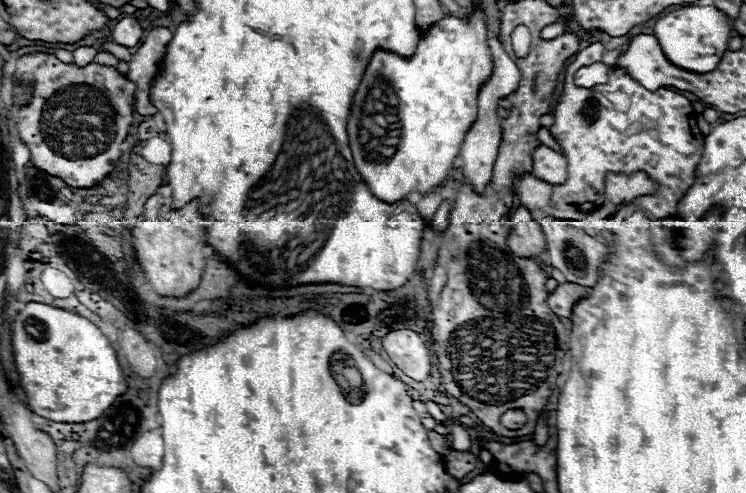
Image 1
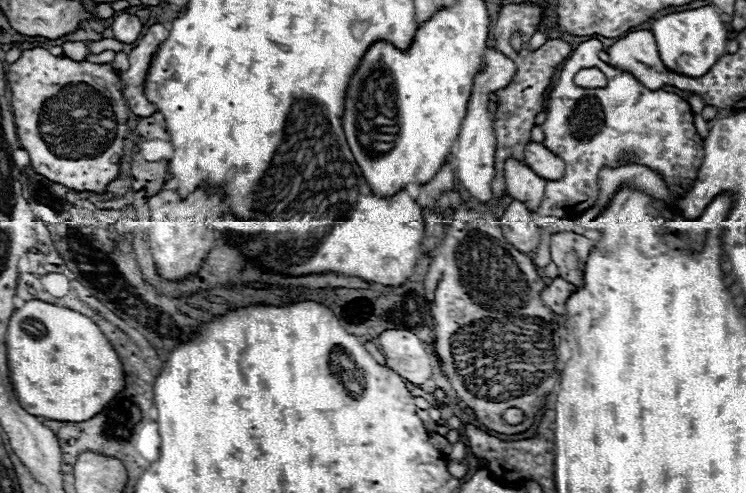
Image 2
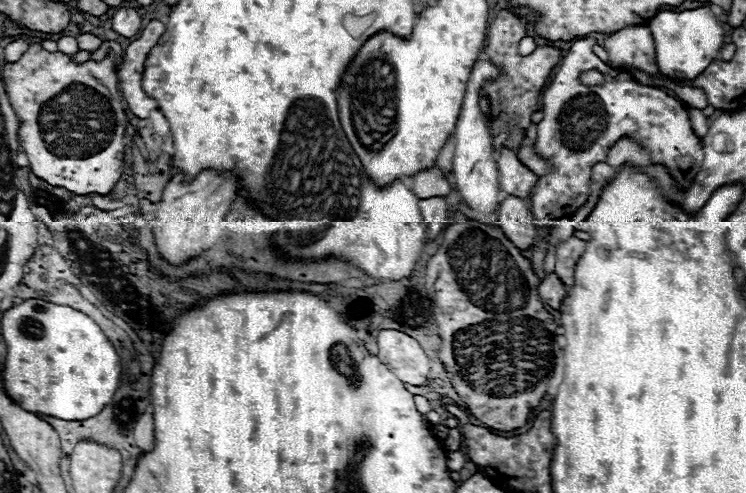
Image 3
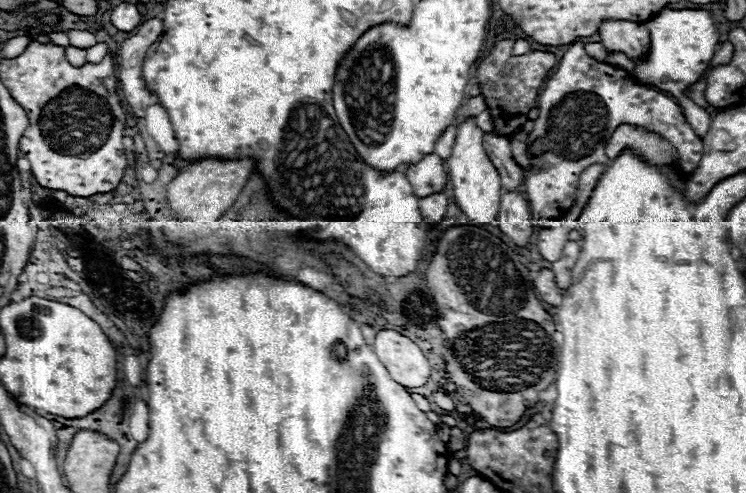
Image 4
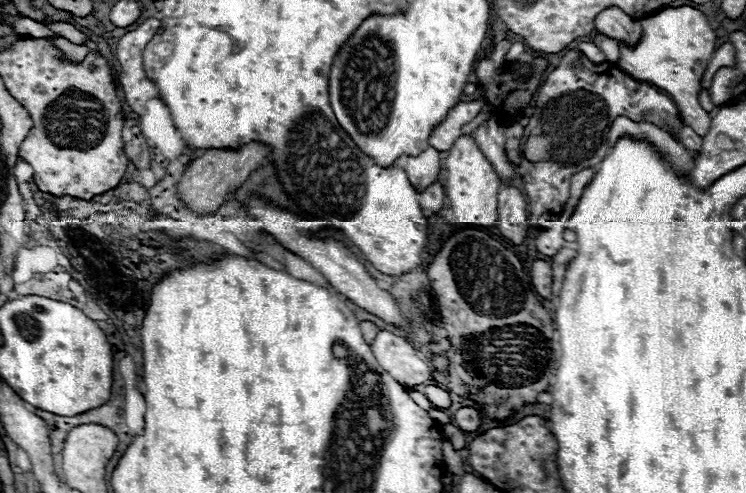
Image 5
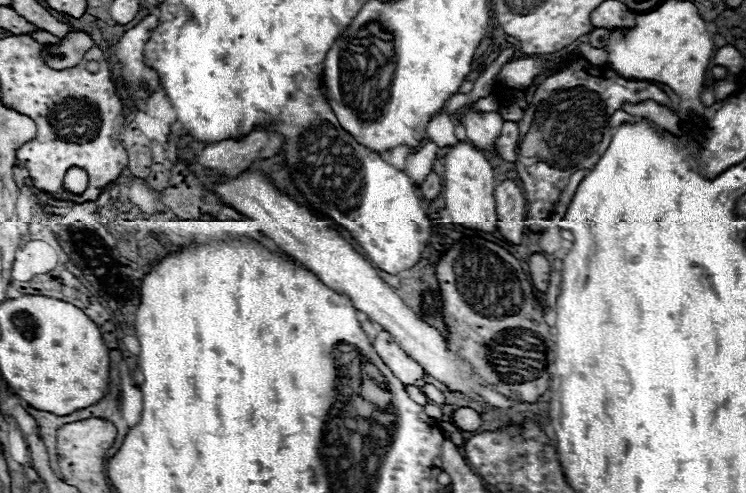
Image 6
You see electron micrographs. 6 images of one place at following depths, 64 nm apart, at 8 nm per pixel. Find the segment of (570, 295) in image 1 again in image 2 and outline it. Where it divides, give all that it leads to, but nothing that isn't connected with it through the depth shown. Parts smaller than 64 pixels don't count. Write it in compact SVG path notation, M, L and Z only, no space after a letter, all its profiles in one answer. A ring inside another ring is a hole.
M554 278L554 282L542 290L542 300L552 312L566 314L566 300L570 298L570 294L574 290L576 290L574 284L566 282L562 278Z

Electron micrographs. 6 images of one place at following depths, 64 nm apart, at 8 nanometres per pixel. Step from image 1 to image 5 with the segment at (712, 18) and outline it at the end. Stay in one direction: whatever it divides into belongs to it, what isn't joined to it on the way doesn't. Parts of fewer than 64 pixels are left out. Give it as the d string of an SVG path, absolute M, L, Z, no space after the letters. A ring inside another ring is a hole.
M690 6L660 8L658 12L642 18L640 24L644 30L640 44L636 48L620 46L622 58L616 66L620 66L626 74L632 74L632 78L652 82L654 86L666 90L676 102L680 116L684 118L684 124L692 126L696 134L704 136L710 128L710 114L700 106L698 92L702 90L700 78L716 50L714 28L710 26L704 12Z

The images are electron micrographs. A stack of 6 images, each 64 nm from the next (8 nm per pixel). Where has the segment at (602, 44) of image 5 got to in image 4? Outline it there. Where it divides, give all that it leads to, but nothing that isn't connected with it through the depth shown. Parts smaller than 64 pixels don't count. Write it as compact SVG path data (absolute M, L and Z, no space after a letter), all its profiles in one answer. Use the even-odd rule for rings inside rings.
M609 52L606 58L606 63L625 69L630 74L634 71L634 63L620 52Z

